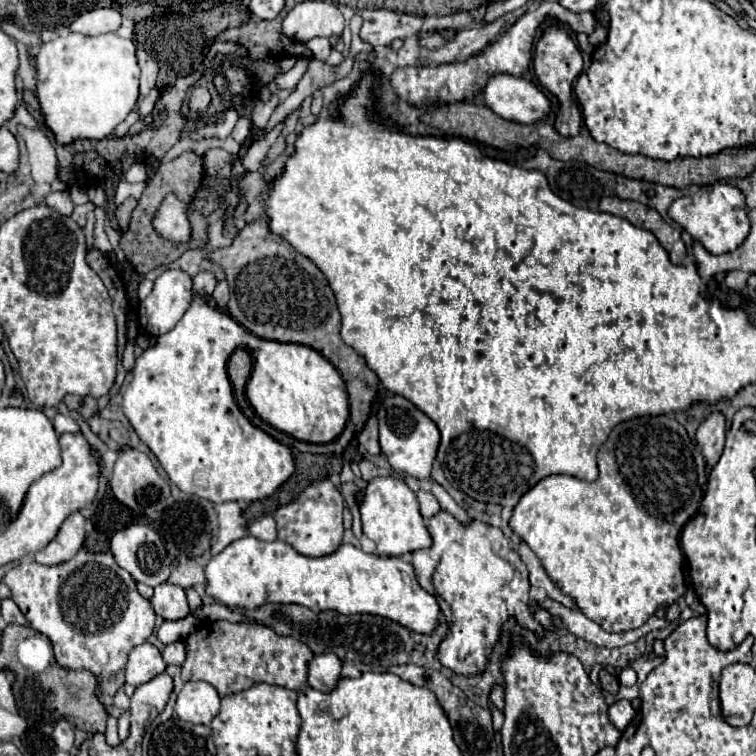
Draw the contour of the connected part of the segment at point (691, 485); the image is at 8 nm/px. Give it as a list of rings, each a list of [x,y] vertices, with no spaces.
[[[641,416],[629,422],[623,422],[613,428],[607,442],[599,448],[599,478],[595,482],[581,482],[579,478],[571,476],[547,476],[543,478],[535,488],[531,488],[515,506],[511,516],[511,528],[513,532],[529,544],[529,548],[539,556],[543,568],[547,570],[549,578],[555,582],[555,586],[569,598],[575,600],[577,608],[591,620],[595,620],[599,626],[603,626],[607,632],[625,632],[639,628],[645,624],[645,620],[655,614],[661,606],[673,604],[677,598],[685,594],[685,582],[683,582],[683,552],[679,546],[679,536],[683,526],[695,516],[699,502],[703,498],[703,484],[701,480],[707,480],[707,464],[703,454],[697,450],[697,446],[689,440],[687,430],[669,416]]]

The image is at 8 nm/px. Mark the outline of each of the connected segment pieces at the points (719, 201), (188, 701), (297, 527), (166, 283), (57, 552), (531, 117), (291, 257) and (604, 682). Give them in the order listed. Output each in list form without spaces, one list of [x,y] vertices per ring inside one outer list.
[[[715,182],[701,186],[695,194],[675,200],[669,208],[669,218],[683,226],[695,240],[699,240],[711,254],[733,252],[749,234],[749,218],[745,212],[745,196],[737,186]]]
[[[187,682],[177,698],[175,714],[191,724],[209,724],[221,708],[217,690],[207,682]]]
[[[317,480],[305,488],[297,500],[277,508],[273,514],[279,540],[293,546],[303,556],[327,556],[339,548],[343,538],[343,496],[331,480]]]
[[[165,270],[139,306],[139,324],[145,332],[161,336],[169,332],[191,304],[191,276],[183,270]]]
[[[73,512],[63,522],[57,536],[43,550],[39,550],[35,554],[35,560],[39,564],[51,564],[51,566],[71,560],[79,552],[79,548],[83,546],[85,523],[85,518],[81,516],[81,512]]]
[[[509,74],[493,76],[483,90],[483,98],[495,114],[519,124],[535,124],[551,112],[551,100],[541,88]]]
[[[265,214],[259,216],[255,222],[247,224],[229,248],[215,250],[211,254],[211,260],[223,264],[229,286],[231,286],[231,300],[227,302],[227,312],[243,328],[247,328],[249,332],[253,332],[261,338],[277,340],[277,342],[297,342],[297,344],[305,344],[305,346],[311,346],[317,352],[321,352],[341,372],[341,376],[347,384],[349,410],[351,410],[343,436],[339,436],[337,440],[329,442],[329,444],[309,444],[309,442],[301,442],[289,434],[283,434],[277,428],[273,428],[271,424],[263,422],[245,398],[245,384],[247,384],[251,368],[253,368],[251,354],[233,354],[229,358],[229,378],[233,384],[237,404],[241,406],[243,414],[257,428],[265,430],[269,436],[273,436],[275,440],[279,440],[291,448],[297,448],[301,452],[313,452],[313,454],[342,454],[352,439],[363,430],[363,426],[369,418],[371,402],[377,394],[379,378],[367,366],[365,358],[341,340],[341,336],[339,336],[341,316],[337,310],[335,294],[333,294],[325,274],[307,256],[299,254],[287,240],[273,234],[269,230],[269,220]]]
[[[601,670],[601,672],[599,672],[599,682],[601,682],[601,688],[603,688],[605,692],[617,694],[617,690],[619,690],[619,680],[617,680],[613,674],[609,674],[607,670]]]

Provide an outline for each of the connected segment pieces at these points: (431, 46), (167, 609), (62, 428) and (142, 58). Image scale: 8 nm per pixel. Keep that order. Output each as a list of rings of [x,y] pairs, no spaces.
[[[427,32],[427,34],[423,34],[421,38],[417,38],[419,40],[419,46],[421,48],[427,48],[427,50],[437,50],[437,48],[441,48],[443,44],[447,44],[447,40],[439,34],[439,32]]]
[[[167,582],[155,588],[151,604],[155,608],[155,614],[165,620],[181,620],[191,612],[187,606],[185,590],[181,586],[173,586]]]
[[[55,416],[55,418],[53,418],[53,426],[55,426],[55,432],[57,432],[57,434],[65,434],[65,432],[75,434],[75,432],[79,432],[77,422],[71,420],[71,418],[67,418],[67,416]]]
[[[137,50],[137,58],[139,58],[139,66],[141,66],[141,96],[145,96],[157,82],[159,66],[157,66],[155,58],[151,54],[147,54],[145,50]]]

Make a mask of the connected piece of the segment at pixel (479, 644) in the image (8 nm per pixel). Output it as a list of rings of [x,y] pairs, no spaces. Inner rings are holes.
[[[445,510],[431,516],[427,528],[435,542],[433,550],[441,554],[433,574],[435,596],[441,596],[451,608],[451,634],[441,642],[437,654],[443,666],[465,676],[483,672],[491,648],[499,638],[501,624],[511,616],[525,628],[543,632],[541,624],[533,618],[537,602],[529,600],[527,566],[519,554],[511,550],[509,540],[499,528],[483,522],[465,526]]]

